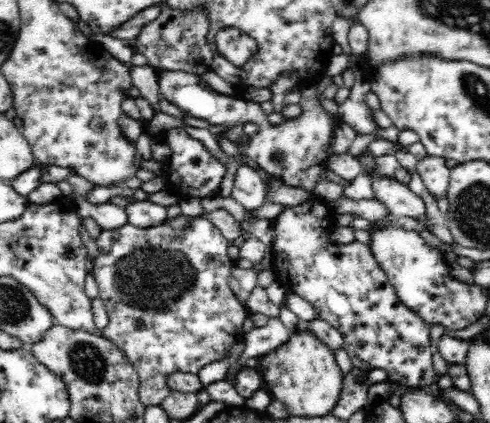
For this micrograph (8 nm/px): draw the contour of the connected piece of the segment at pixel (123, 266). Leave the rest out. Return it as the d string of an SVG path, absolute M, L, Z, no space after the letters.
M181 215L176 219L169 219L161 226L152 226L149 228L140 228L132 224L126 224L117 230L103 230L101 236L96 240L100 248L100 254L93 261L94 268L91 274L95 277L99 287L99 297L102 298L107 310L109 324L99 333L102 337L112 341L134 365L139 374L139 397L147 406L160 405L163 398L170 392L165 383L165 376L171 372L185 372L190 374L198 374L198 371L214 361L224 360L230 352L230 348L236 342L244 341L243 324L248 316L245 307L234 296L233 290L230 288L230 273L233 272L235 264L228 256L227 248L230 242L222 237L220 230L204 217L194 218Z

